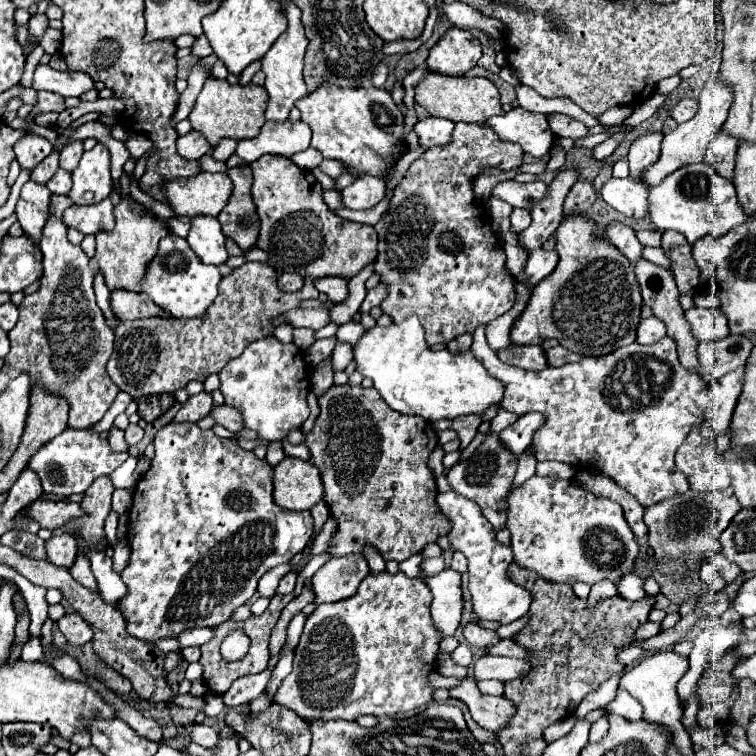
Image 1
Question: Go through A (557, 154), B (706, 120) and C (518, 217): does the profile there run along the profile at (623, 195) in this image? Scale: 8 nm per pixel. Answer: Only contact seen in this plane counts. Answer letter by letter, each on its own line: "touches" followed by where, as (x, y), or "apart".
A: apart
B: touches (644, 183)
C: apart

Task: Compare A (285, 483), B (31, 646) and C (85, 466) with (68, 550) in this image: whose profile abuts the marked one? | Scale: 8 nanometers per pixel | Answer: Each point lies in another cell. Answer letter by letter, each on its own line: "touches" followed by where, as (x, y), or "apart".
A: apart
B: apart
C: apart

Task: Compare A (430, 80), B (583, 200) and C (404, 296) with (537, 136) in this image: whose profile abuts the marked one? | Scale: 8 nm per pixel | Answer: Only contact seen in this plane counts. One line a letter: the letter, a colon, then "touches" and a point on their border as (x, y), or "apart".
A: touches (491, 116)
B: apart
C: touches (504, 141)

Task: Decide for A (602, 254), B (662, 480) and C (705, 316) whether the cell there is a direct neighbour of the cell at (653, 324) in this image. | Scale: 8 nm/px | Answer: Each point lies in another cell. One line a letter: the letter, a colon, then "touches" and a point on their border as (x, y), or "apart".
A: touches (636, 329)
B: touches (650, 343)
C: apart

